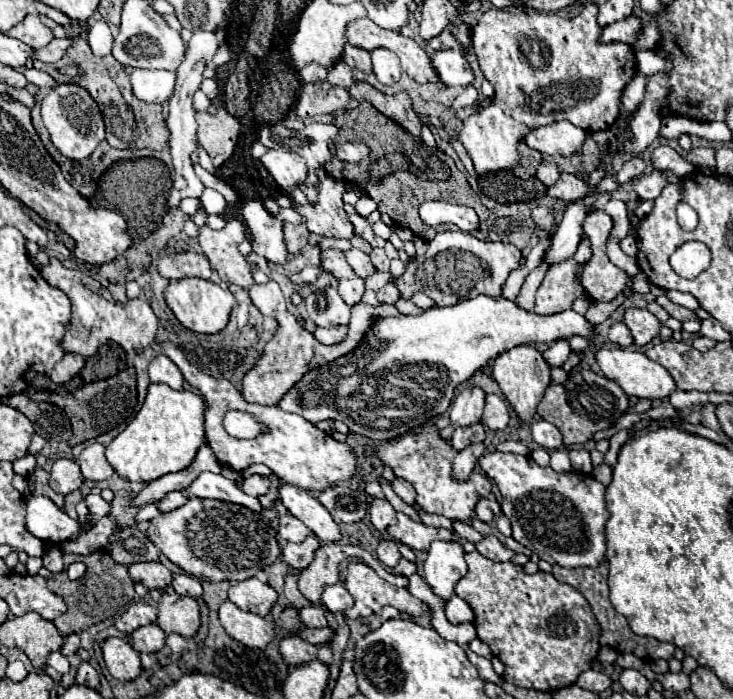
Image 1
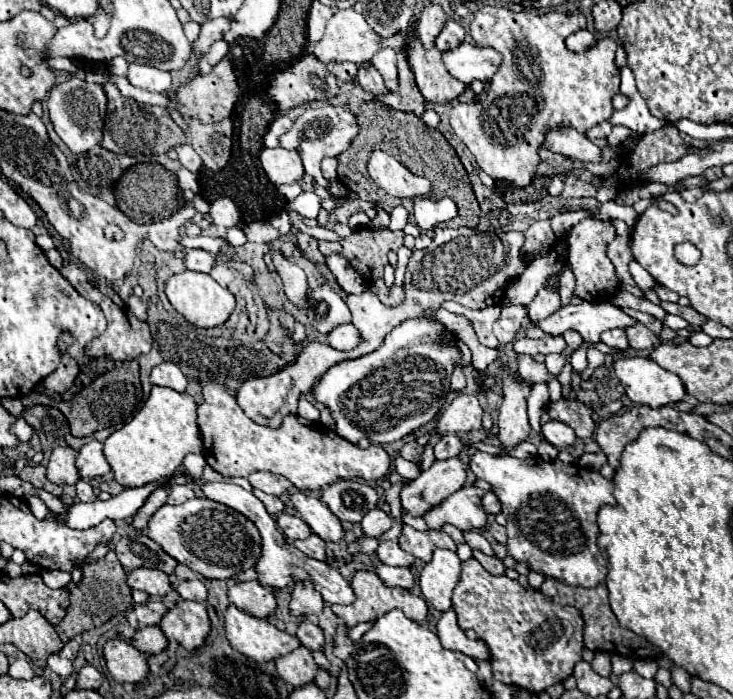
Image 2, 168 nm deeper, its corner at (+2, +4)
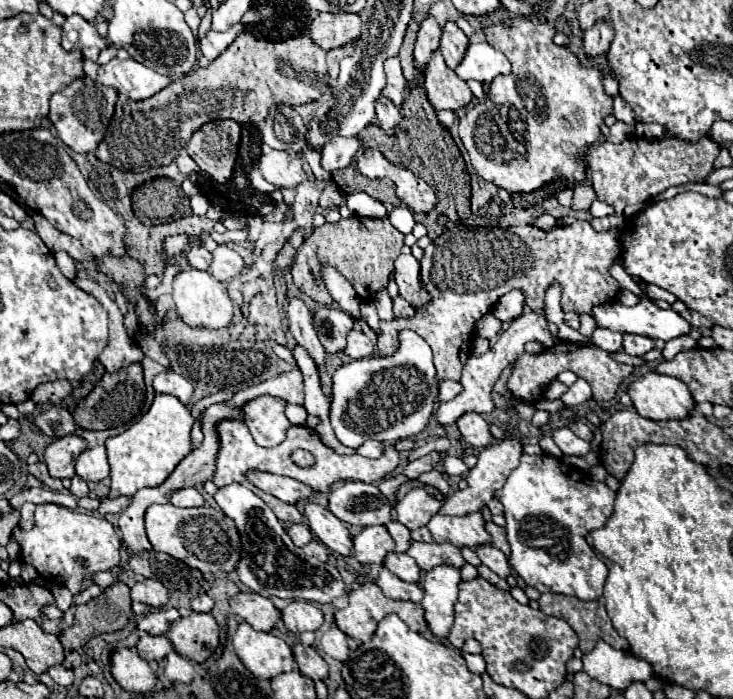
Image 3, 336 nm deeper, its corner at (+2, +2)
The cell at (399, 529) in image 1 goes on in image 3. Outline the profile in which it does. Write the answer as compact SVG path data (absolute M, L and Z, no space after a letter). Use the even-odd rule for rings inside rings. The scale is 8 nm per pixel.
M412 540L406 554L412 556L422 570L432 570L436 564L452 564L456 568L460 568L464 564L460 548L456 548L454 544L448 544L448 542L426 544L426 542Z

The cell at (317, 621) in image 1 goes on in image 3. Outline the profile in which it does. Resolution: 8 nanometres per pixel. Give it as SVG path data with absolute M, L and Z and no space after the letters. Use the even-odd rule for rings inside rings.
M296 644L292 650L294 650L294 658L296 658L296 668L300 672L304 672L304 676L310 676L312 680L328 678L328 664L322 660L322 656L316 652L314 646Z

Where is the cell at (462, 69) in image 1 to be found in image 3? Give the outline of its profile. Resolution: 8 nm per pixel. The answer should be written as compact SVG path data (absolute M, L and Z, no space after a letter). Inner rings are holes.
M488 42L470 44L462 62L454 70L462 80L478 80L478 82L492 82L498 74L510 72L508 58L492 48Z

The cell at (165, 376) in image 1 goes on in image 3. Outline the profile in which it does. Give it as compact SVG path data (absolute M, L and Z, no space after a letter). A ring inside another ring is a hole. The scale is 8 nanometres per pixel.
M164 370L154 378L154 390L160 392L160 394L172 394L182 404L188 404L190 398L192 398L194 388L184 376L180 376L180 374L172 372L172 370Z

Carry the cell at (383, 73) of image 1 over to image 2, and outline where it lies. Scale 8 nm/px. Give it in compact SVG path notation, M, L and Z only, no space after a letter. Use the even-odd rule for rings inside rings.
M384 48L380 50L374 58L372 64L376 66L376 70L382 74L386 88L390 92L396 92L398 88L398 70L396 70L396 52L392 48Z

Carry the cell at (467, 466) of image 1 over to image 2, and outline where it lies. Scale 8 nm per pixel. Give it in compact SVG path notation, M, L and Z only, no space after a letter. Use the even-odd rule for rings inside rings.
M458 458L436 460L430 470L422 472L416 480L412 480L410 484L406 484L402 488L402 492L400 492L402 508L412 516L424 516L432 506L438 506L440 502L444 502L444 498L448 498L448 494L454 494L456 490L460 490L464 486L464 482L466 482L466 466Z

